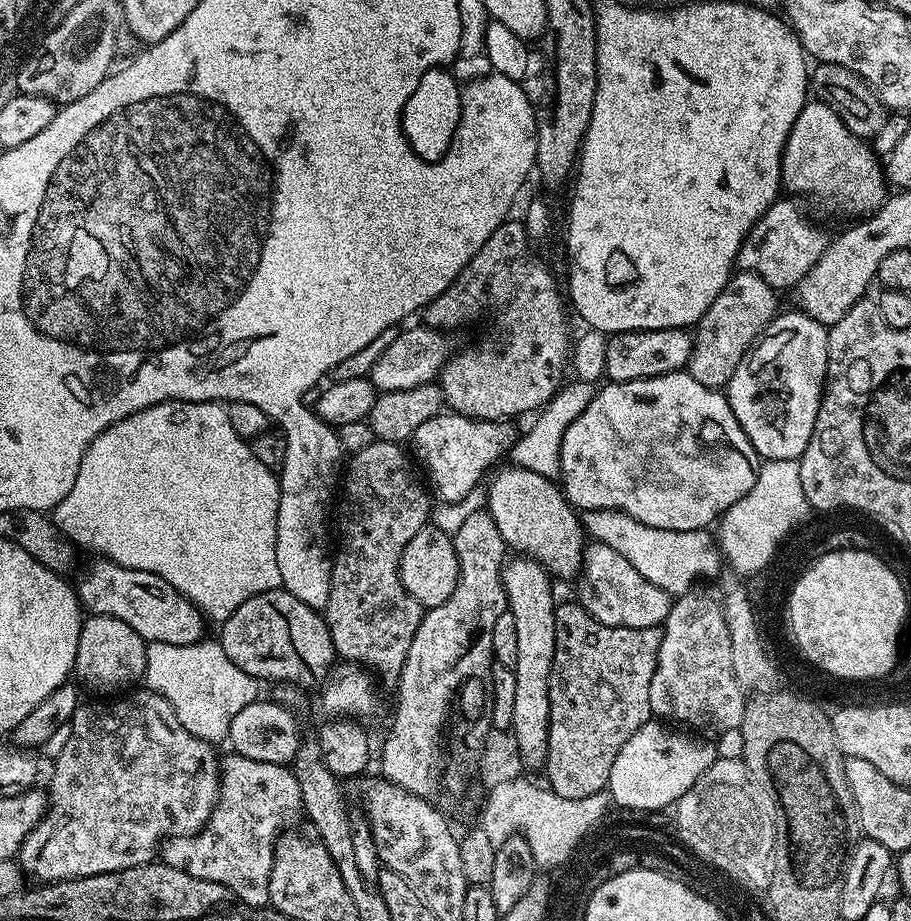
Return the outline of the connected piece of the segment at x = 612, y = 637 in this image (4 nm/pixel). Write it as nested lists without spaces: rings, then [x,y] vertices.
[[[560,602],[557,603],[556,606],[556,649],[554,650],[554,666],[550,674],[550,730],[548,731],[548,763],[546,765],[546,773],[548,772],[548,784],[552,787],[552,790],[550,790],[552,796],[561,796],[562,798],[590,798],[590,794],[598,794],[607,789],[610,770],[614,770],[614,758],[618,758],[618,750],[622,750],[622,746],[626,746],[628,739],[637,732],[643,724],[647,724],[653,719],[653,714],[650,710],[650,678],[654,678],[656,659],[658,658],[658,650],[662,642],[662,631],[660,628],[611,628],[610,626],[597,622],[580,603],[571,603],[572,604],[563,604],[563,602]]]

